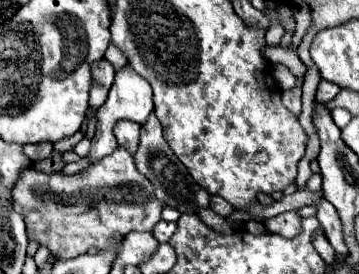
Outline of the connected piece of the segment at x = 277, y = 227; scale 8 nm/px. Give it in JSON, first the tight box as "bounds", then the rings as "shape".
{"bounds":[264,209,302,238],"shape":[[[296,209],[268,219],[264,224],[268,232],[279,234],[286,238],[293,238],[302,230],[301,217]]]}

